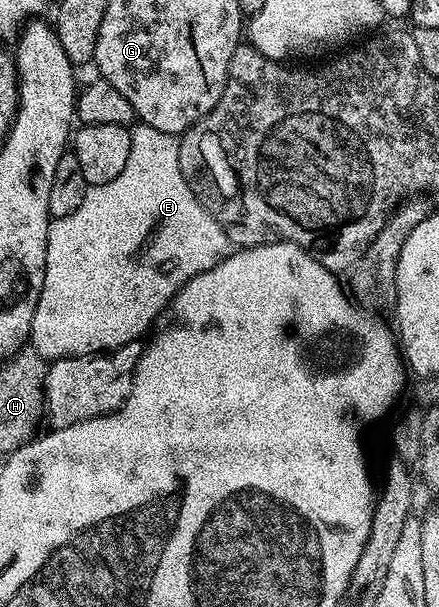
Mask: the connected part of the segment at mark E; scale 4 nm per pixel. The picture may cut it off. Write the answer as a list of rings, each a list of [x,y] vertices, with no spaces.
[[[138,122],[131,130],[131,154],[127,156],[127,165],[123,165],[123,173],[119,173],[119,177],[115,177],[115,181],[107,181],[107,185],[95,185],[94,187],[86,186],[85,196],[83,197],[83,205],[79,205],[79,209],[75,209],[75,213],[67,213],[67,217],[59,217],[53,219],[49,224],[49,236],[47,237],[47,257],[45,258],[45,276],[43,277],[43,289],[39,293],[39,301],[35,309],[35,317],[33,318],[33,330],[31,332],[31,345],[38,353],[47,361],[55,359],[70,359],[71,357],[79,357],[80,355],[100,355],[102,353],[112,353],[116,347],[122,347],[128,343],[138,342],[142,337],[141,334],[145,330],[152,328],[157,320],[161,318],[161,312],[168,307],[170,301],[179,293],[179,289],[183,285],[187,285],[187,281],[191,281],[191,277],[195,277],[199,273],[203,273],[207,269],[211,269],[217,263],[221,263],[231,253],[231,244],[227,233],[221,226],[216,223],[210,215],[209,210],[198,201],[193,190],[187,185],[187,181],[183,177],[183,169],[179,165],[179,139],[176,135],[168,135],[167,133],[159,133],[159,129],[151,129],[151,125]]]

